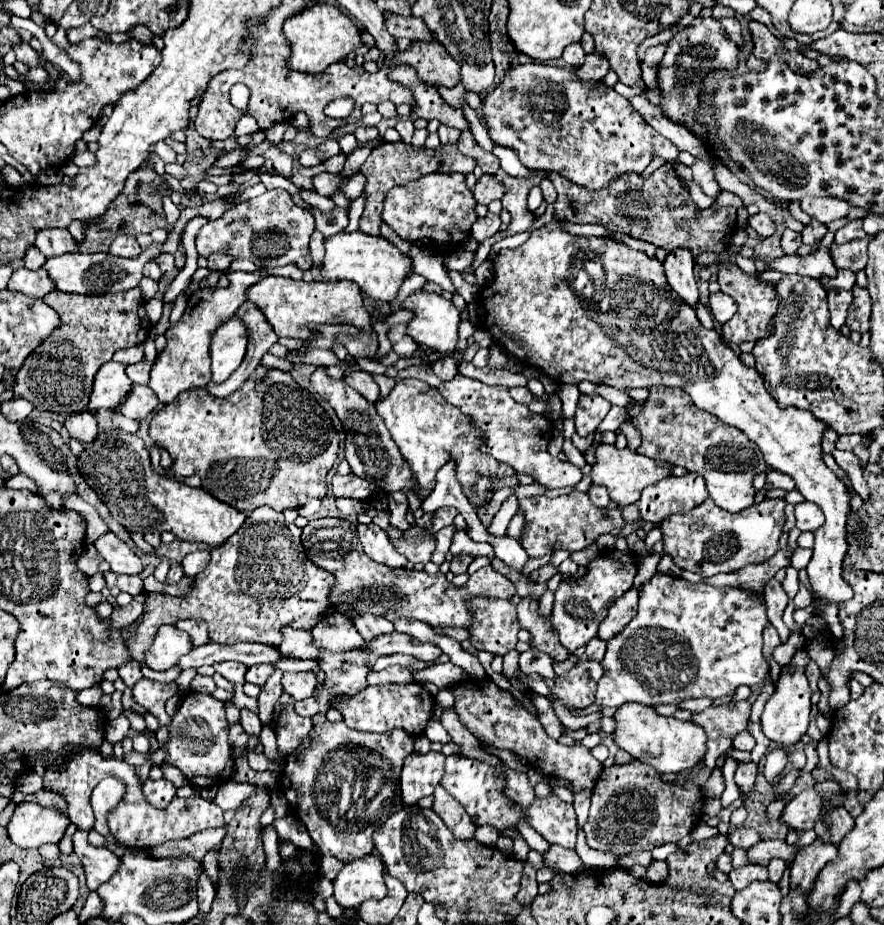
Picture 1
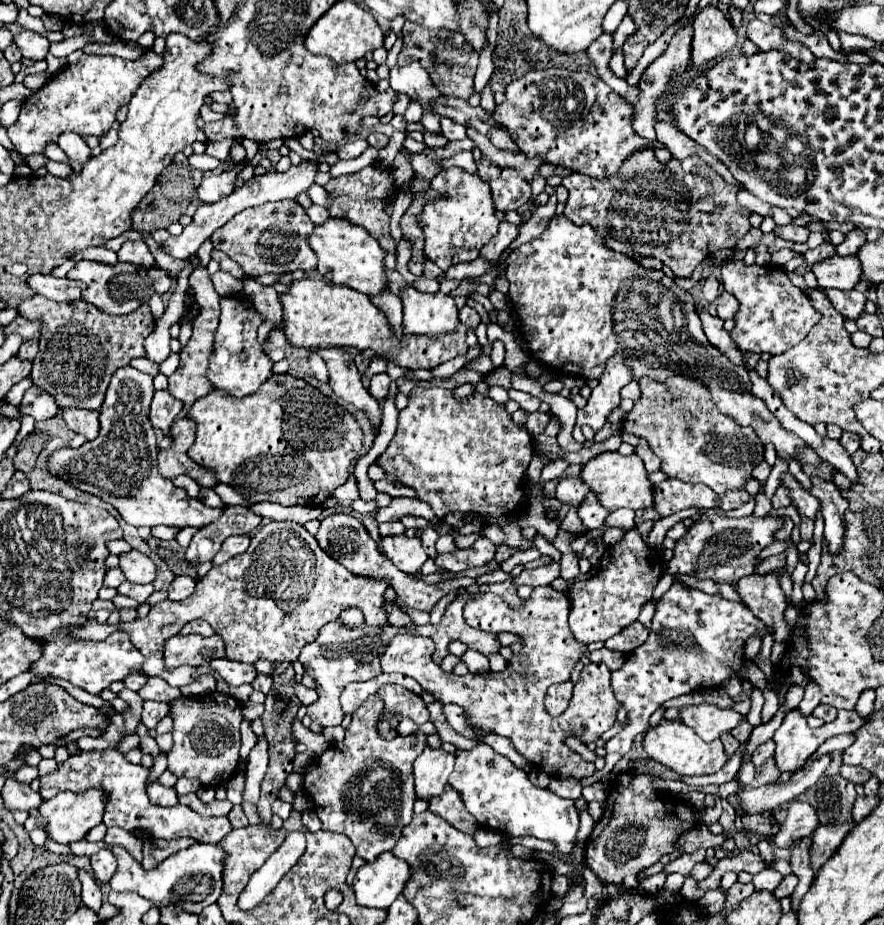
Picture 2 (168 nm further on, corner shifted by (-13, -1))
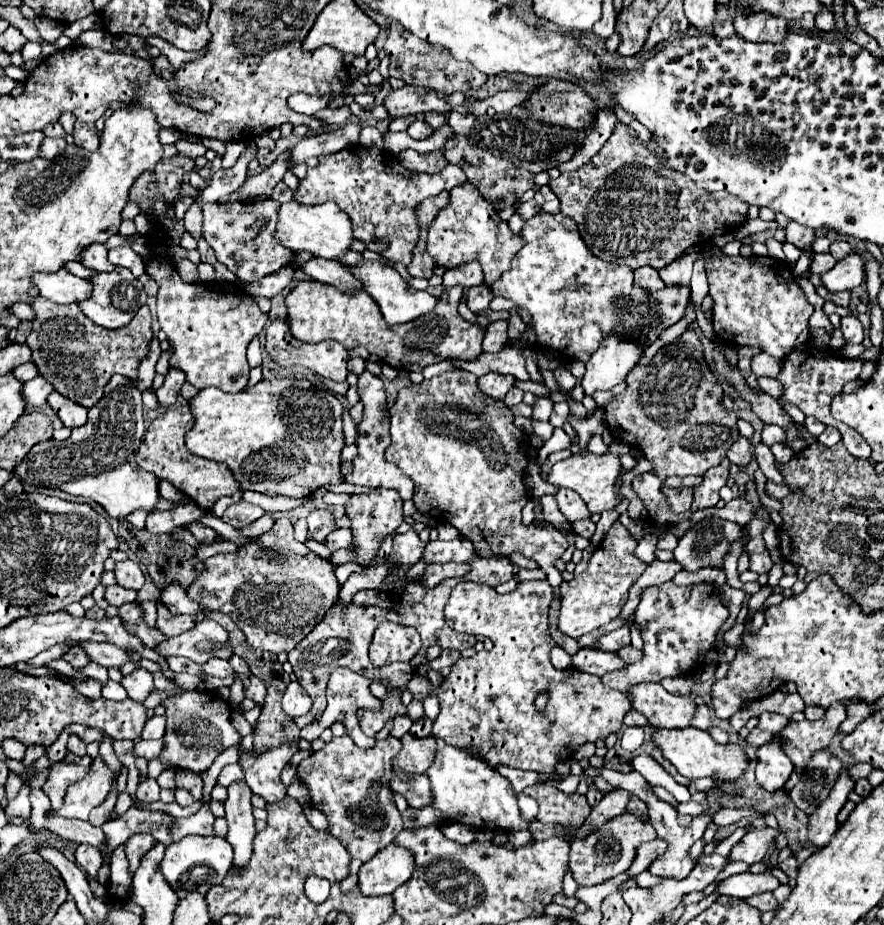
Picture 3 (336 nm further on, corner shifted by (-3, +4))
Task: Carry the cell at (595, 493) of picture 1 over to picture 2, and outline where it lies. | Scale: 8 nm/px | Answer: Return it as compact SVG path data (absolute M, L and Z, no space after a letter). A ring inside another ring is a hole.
M590 492L590 494L586 496L586 502L578 508L578 516L582 518L582 522L584 522L590 530L600 528L600 526L604 524L604 518L608 516L606 508L604 508L602 504L598 504L596 496L598 496L598 494Z

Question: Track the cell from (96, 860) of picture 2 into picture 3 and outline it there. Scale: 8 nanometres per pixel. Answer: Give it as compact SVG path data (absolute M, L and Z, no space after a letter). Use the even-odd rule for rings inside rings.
M78 845L74 857L76 857L76 863L80 865L80 869L84 869L84 873L90 879L98 877L98 869L102 865L102 857L100 857L100 851L96 847L92 847L92 845Z

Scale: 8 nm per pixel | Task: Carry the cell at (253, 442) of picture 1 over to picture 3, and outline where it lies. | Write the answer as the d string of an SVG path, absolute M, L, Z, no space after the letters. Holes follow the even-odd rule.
M306 379L260 381L236 395L228 395L216 387L206 387L190 401L190 409L196 423L186 435L186 447L198 457L226 463L244 491L250 489L264 495L308 497L322 485L336 485L342 481L342 403L330 391L318 389Z

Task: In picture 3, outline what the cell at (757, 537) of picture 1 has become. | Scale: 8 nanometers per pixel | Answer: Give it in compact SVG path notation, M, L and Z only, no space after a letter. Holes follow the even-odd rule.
M718 517L704 519L680 537L678 547L674 549L674 557L686 571L722 567L722 559L728 553L730 543L740 537L740 525L722 521Z

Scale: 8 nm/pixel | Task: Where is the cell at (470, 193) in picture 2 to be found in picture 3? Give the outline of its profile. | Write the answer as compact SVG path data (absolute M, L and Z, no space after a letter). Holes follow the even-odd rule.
M464 183L450 191L448 207L442 209L434 219L428 231L426 251L438 265L446 269L464 265L468 261L478 261L484 267L484 285L490 287L504 271L510 269L510 261L522 245L524 239L510 231L508 223L500 219L498 211L484 197L480 197L478 189L474 189L470 183Z

